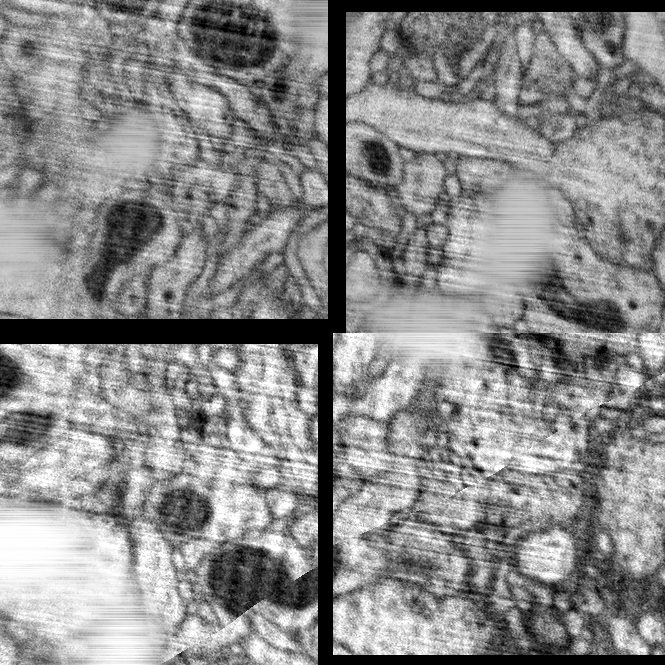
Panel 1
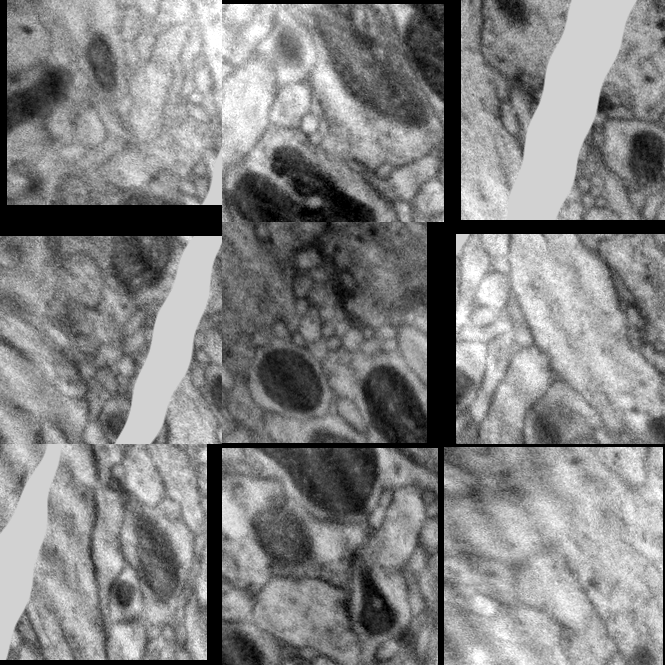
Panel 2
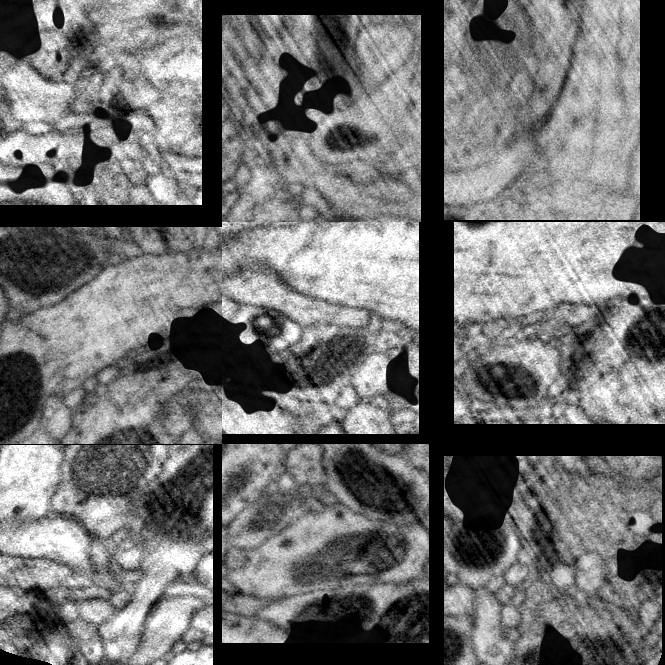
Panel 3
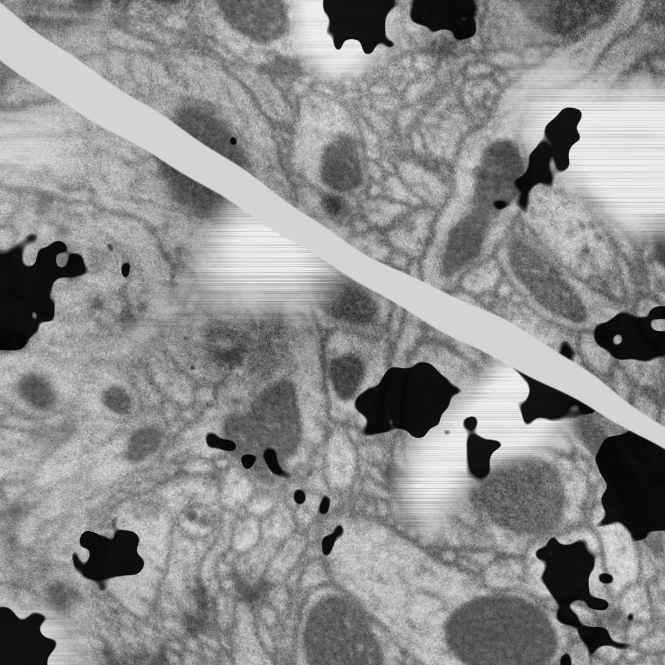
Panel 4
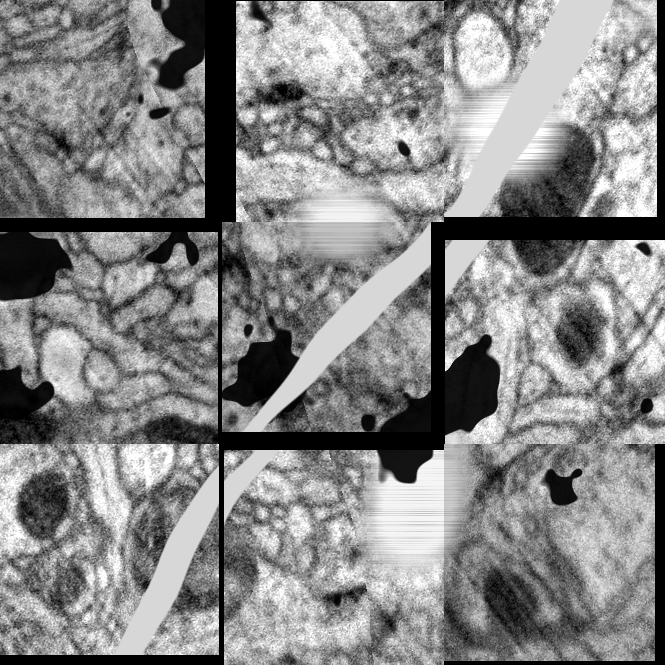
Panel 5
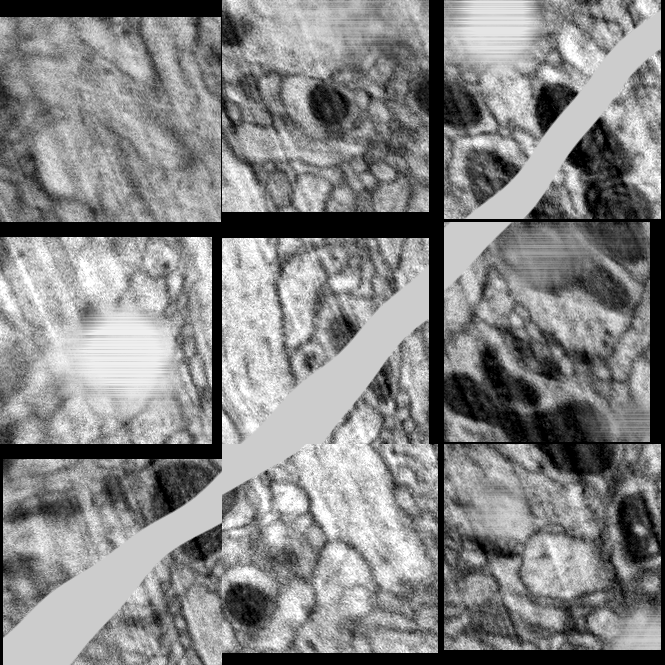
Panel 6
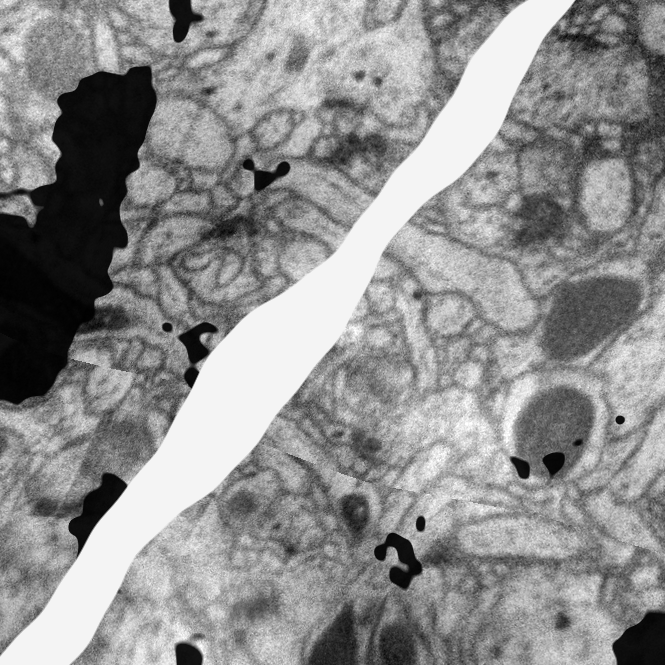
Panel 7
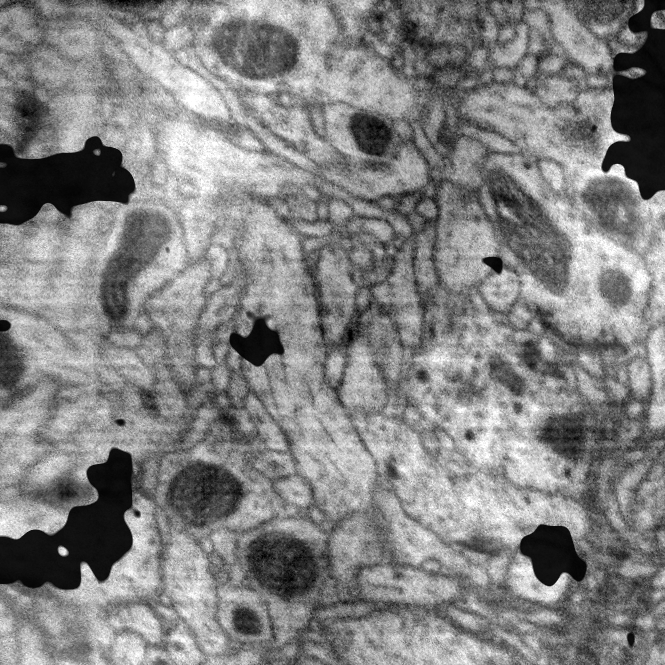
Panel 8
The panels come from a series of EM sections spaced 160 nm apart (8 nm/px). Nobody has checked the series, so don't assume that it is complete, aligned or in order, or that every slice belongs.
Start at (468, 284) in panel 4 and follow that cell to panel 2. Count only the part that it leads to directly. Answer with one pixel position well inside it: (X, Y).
(292, 105)

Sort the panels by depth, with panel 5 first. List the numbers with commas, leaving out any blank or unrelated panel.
5, 7, 1, 8, 6, 2, 3, 4

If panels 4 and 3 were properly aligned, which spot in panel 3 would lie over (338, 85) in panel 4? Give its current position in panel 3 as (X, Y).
(562, 386)

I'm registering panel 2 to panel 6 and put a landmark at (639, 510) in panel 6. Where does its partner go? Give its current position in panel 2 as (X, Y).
(389, 569)

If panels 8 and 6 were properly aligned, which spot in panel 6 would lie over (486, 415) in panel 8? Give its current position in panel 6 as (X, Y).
(481, 424)

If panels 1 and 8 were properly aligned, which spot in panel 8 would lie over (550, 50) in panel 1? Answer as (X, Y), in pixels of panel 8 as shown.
(551, 29)

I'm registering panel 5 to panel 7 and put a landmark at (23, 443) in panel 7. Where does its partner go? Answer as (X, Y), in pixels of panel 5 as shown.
(91, 572)

